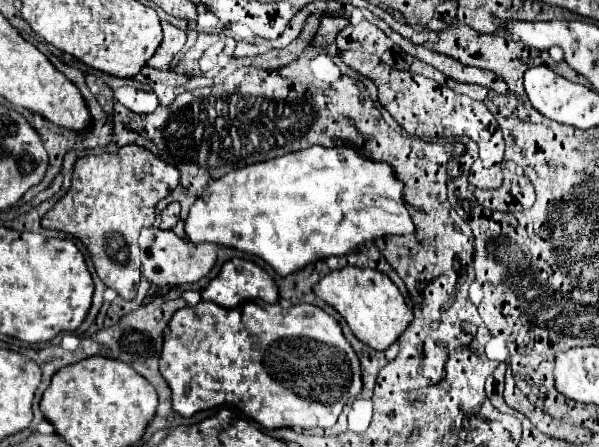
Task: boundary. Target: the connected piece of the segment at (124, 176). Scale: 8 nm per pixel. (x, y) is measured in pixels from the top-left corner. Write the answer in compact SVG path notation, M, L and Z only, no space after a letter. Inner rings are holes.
M123 146L115 154L79 158L69 192L43 216L43 228L67 232L83 242L105 286L133 300L139 286L139 230L153 226L155 206L179 184L179 170L141 146Z

